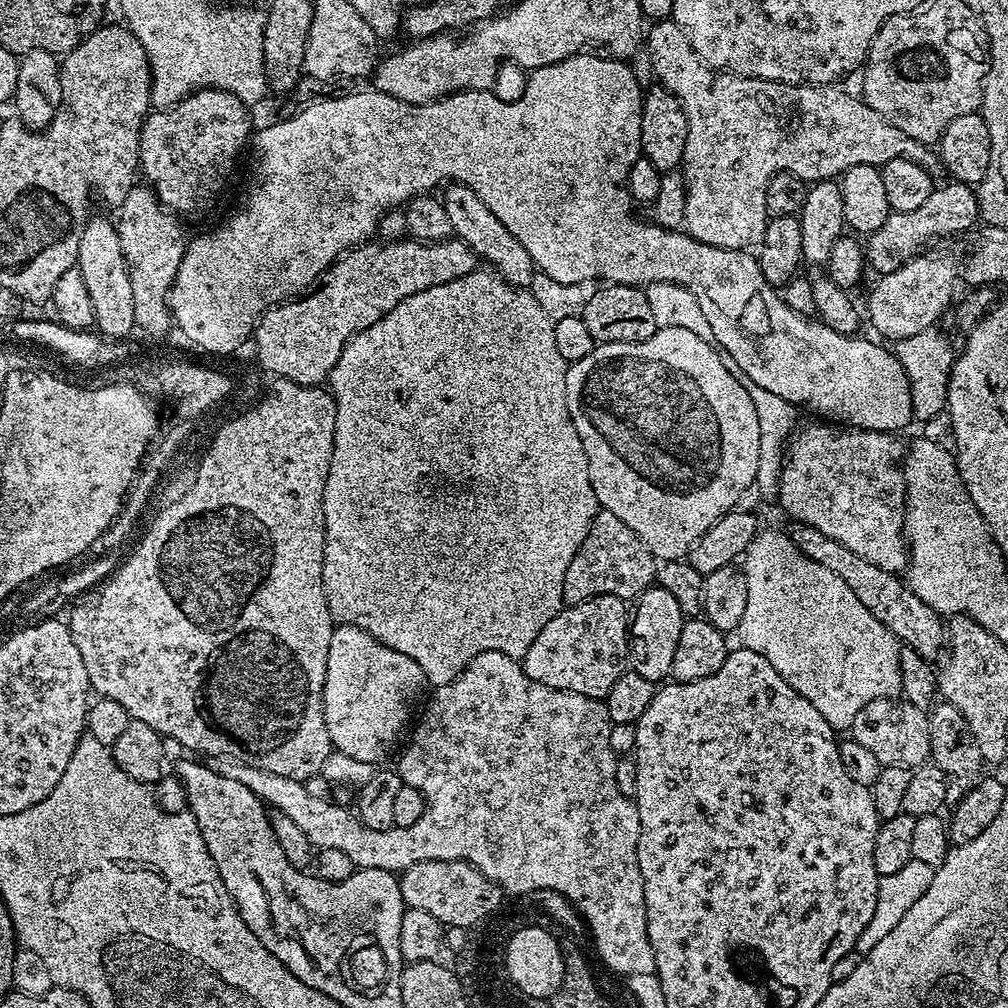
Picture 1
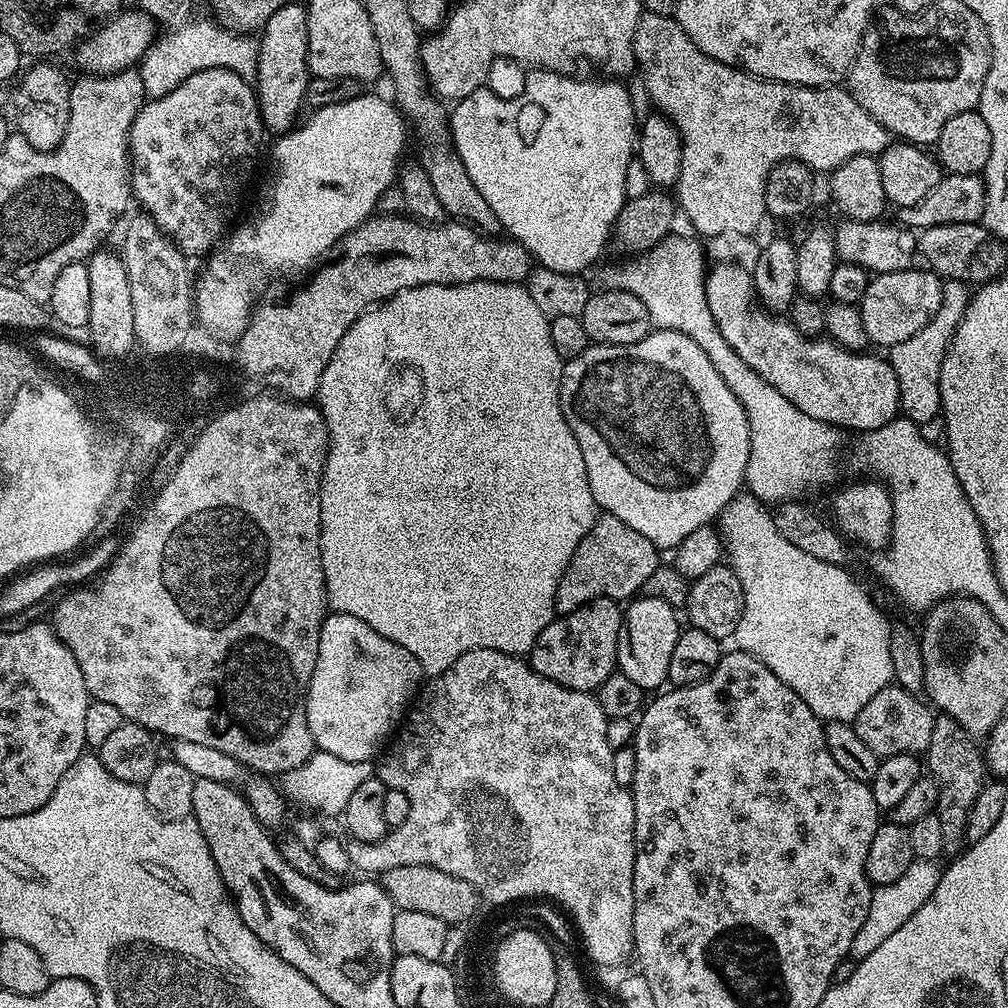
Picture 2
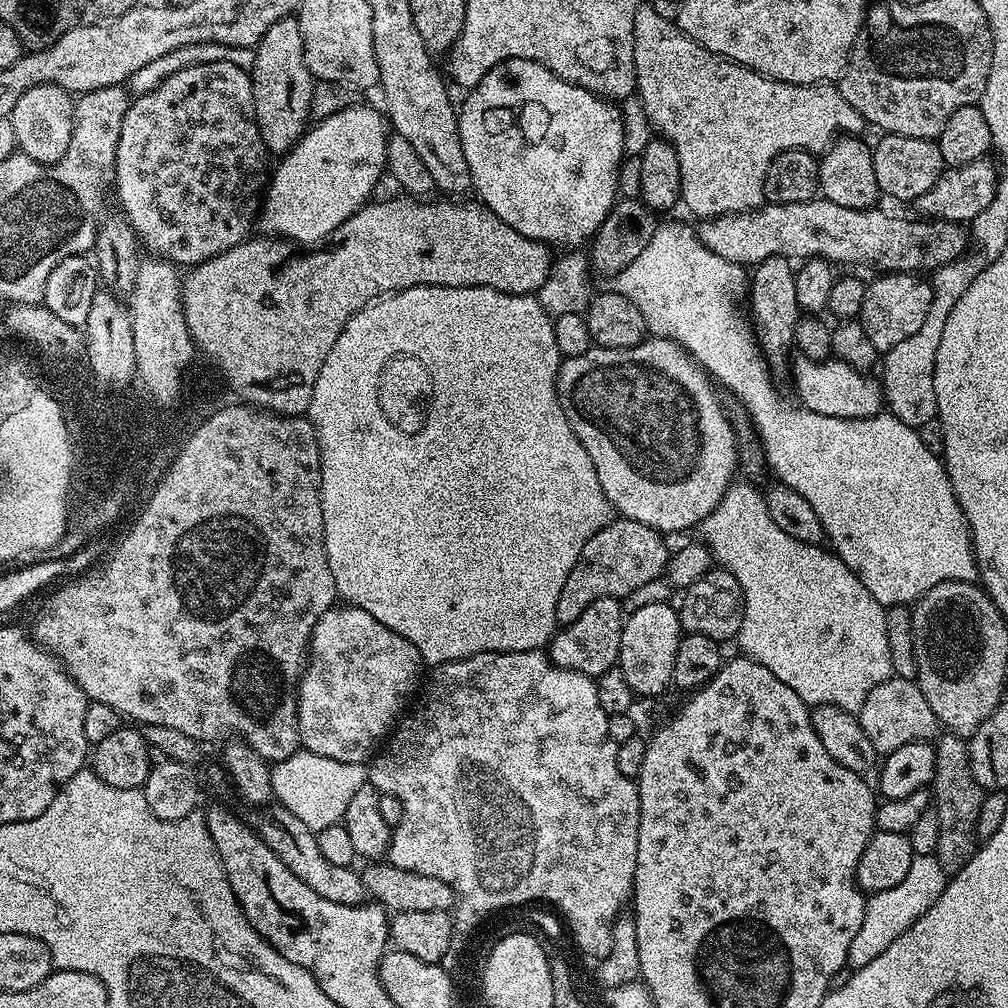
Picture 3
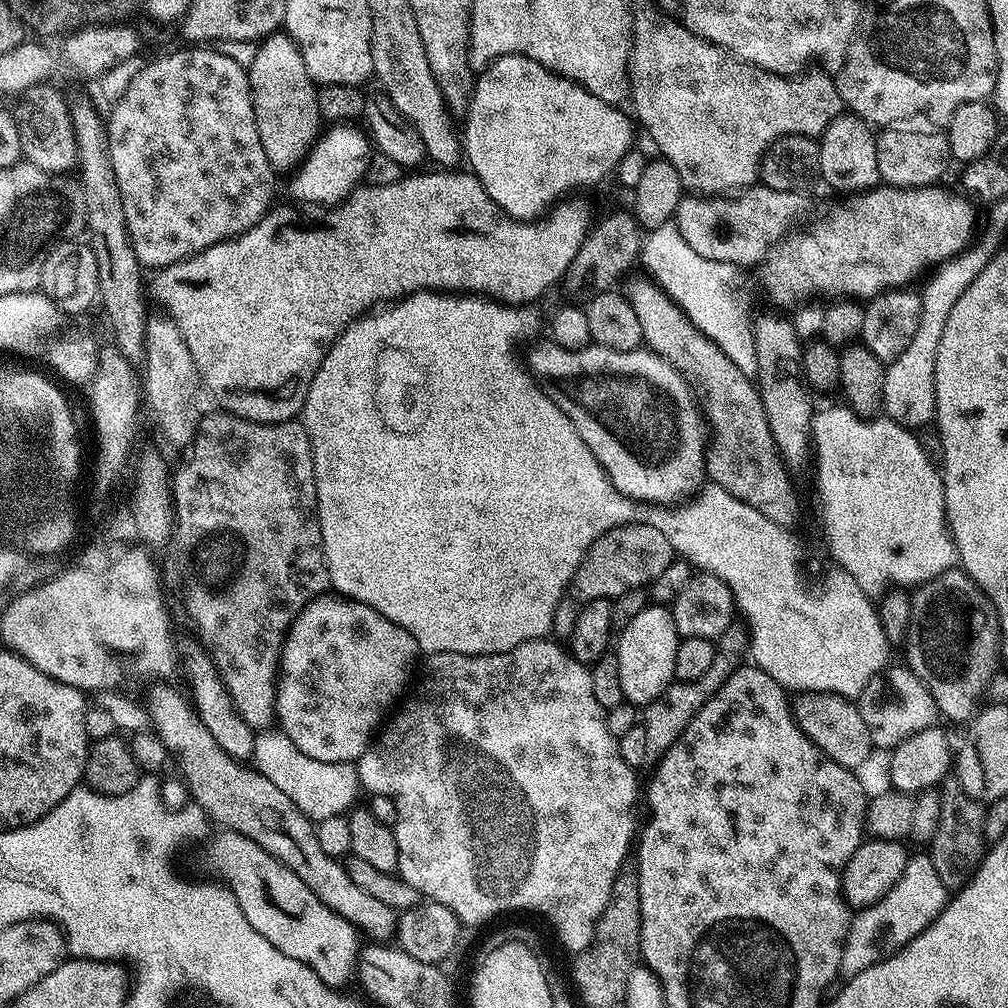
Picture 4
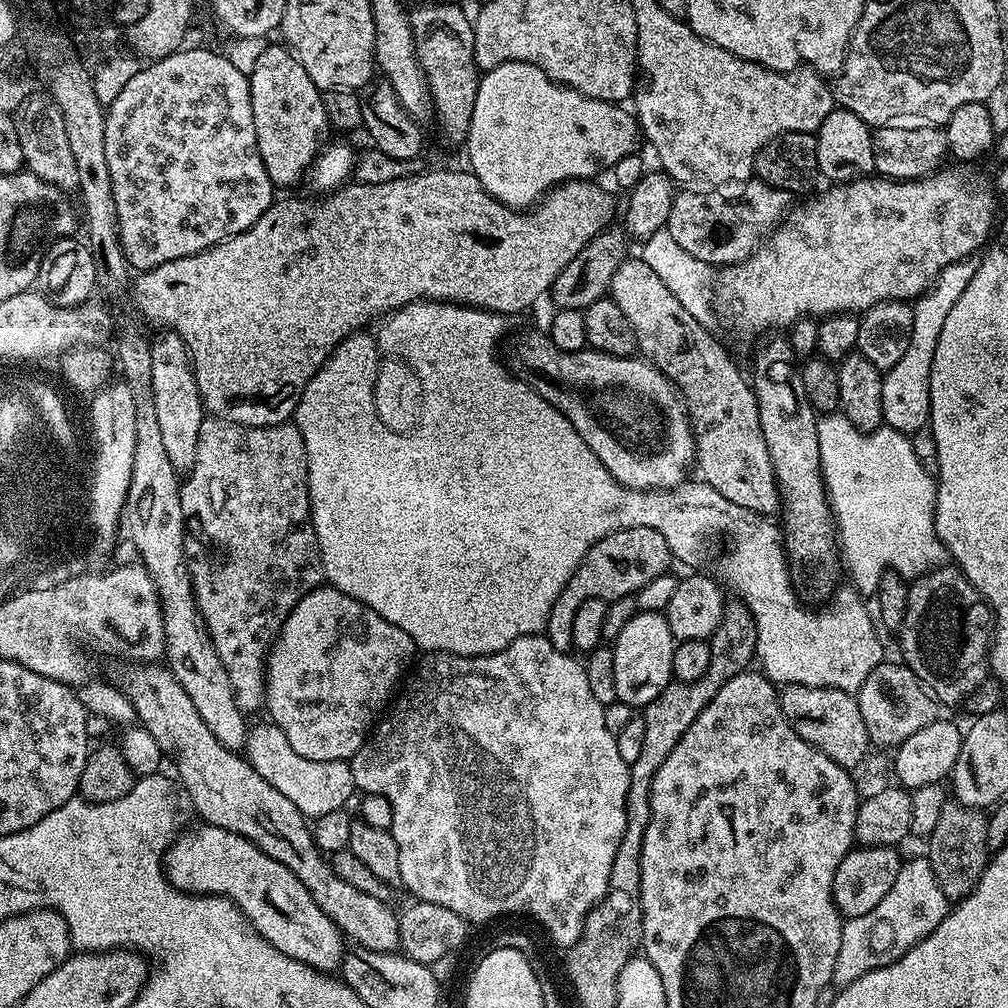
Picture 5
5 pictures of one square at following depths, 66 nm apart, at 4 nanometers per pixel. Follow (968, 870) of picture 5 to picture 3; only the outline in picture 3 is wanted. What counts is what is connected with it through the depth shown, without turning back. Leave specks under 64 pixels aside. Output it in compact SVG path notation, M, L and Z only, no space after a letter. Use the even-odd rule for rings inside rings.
M944 734L940 741L935 741L934 747L936 761L934 762L934 778L930 785L930 796L935 801L934 810L938 814L940 823L938 846L934 854L944 872L955 874L960 872L962 866L966 866L966 862L970 862L970 858L976 853L978 810L982 810L986 792L975 781L974 774L971 772L969 745L961 737L955 734Z

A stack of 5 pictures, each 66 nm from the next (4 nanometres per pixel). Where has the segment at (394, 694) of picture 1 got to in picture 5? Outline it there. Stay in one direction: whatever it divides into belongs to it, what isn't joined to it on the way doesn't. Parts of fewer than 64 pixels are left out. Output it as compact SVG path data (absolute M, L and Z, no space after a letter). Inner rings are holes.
M331 586L316 587L312 592L302 597L293 607L292 612L284 619L283 626L280 627L279 636L277 636L272 648L268 651L266 683L264 685L266 712L272 715L269 716L271 723L280 728L282 734L289 739L290 746L302 758L314 759L318 762L330 762L331 760L351 761L359 748L364 745L366 737L373 731L374 725L381 719L382 713L389 707L398 685L405 679L409 669L413 667L414 661L417 659L416 655L418 656L417 646L410 638L410 634L406 634L406 630L394 626L394 622L386 622L386 618L382 618L382 614L370 610L370 606L350 598L345 592L339 592Z

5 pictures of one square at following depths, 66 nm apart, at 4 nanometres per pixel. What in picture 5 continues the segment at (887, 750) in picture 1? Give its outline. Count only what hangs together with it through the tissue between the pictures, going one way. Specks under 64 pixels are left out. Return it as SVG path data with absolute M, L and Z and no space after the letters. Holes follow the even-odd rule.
M881 662L874 670L870 670L870 678L862 682L855 698L862 710L862 722L866 722L869 741L873 745L881 744L892 750L906 738L910 738L910 734L918 734L922 726L933 724L938 719L938 704L920 679L908 669L907 664L888 663Z

